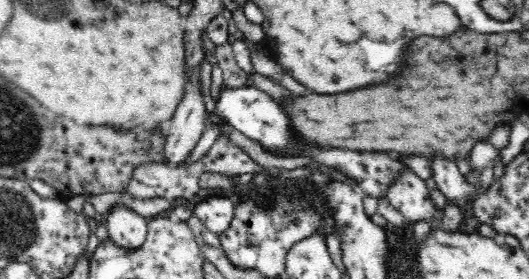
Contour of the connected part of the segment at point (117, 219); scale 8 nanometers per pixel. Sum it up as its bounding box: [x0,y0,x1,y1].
[107,206,149,251]

